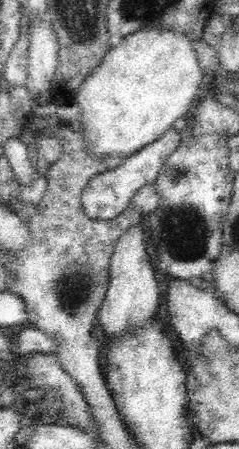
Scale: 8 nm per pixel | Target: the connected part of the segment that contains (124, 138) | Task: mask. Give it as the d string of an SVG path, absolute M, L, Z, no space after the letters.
M146 28L125 36L116 48L112 47L106 52L106 56L84 77L75 96L82 114L82 133L92 155L102 159L124 159L159 140L174 127L178 118L184 117L192 100L200 96L199 86L207 72L198 66L195 43L183 32L167 28Z

